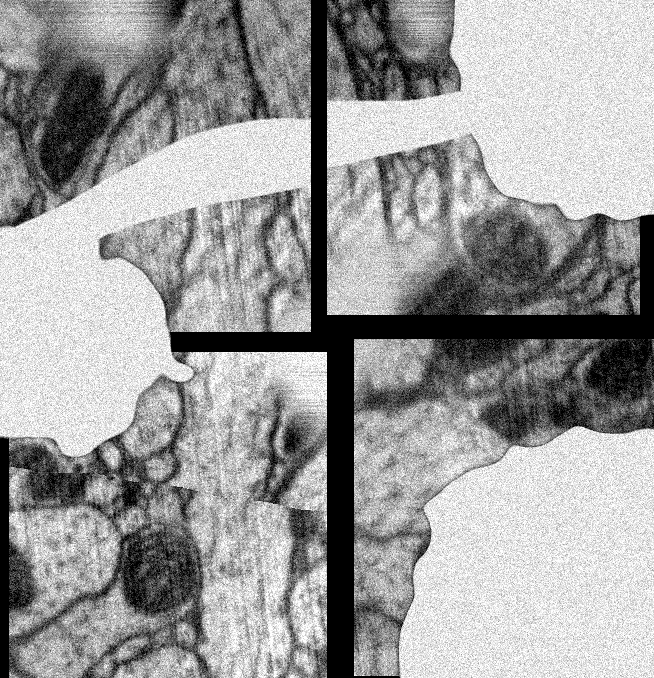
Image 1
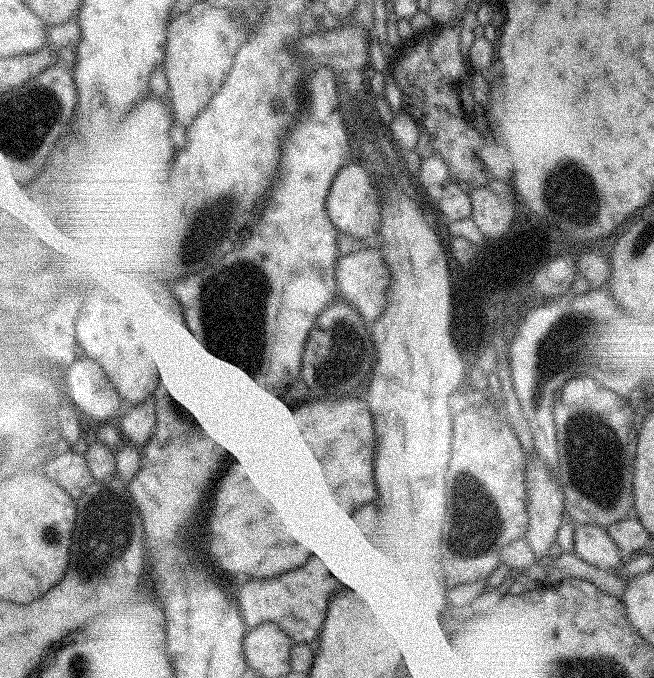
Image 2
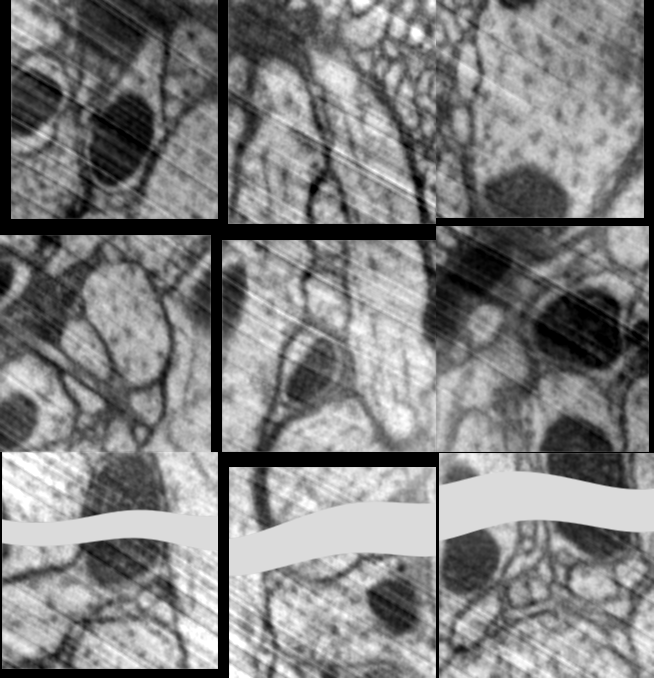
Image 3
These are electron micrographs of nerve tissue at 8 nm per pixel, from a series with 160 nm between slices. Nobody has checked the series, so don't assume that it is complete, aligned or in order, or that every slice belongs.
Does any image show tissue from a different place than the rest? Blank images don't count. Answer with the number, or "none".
none

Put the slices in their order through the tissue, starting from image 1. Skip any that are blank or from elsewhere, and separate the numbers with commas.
1, 3, 2

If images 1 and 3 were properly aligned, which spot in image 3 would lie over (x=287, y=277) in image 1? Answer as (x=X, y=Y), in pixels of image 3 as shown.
(x=315, y=258)

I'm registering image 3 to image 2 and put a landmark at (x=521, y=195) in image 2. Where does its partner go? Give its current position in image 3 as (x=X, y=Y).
(x=491, y=186)

